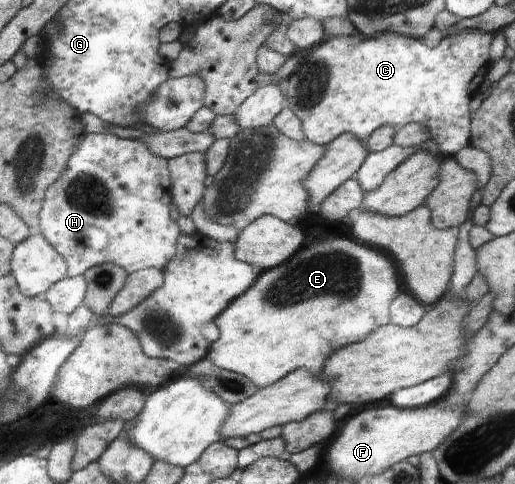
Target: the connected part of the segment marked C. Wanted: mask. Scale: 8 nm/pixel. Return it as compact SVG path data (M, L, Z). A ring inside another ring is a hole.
M462 30L454 35L445 33L439 45L429 47L423 40L392 32L370 37L359 32L328 37L314 46L308 56L302 58L297 70L283 82L285 103L301 119L305 139L313 144L327 145L343 133L366 140L380 126L400 128L415 123L428 130L429 140L437 146L442 158L455 158L461 149L469 146L469 102L491 68L489 44L493 38L493 33Z

